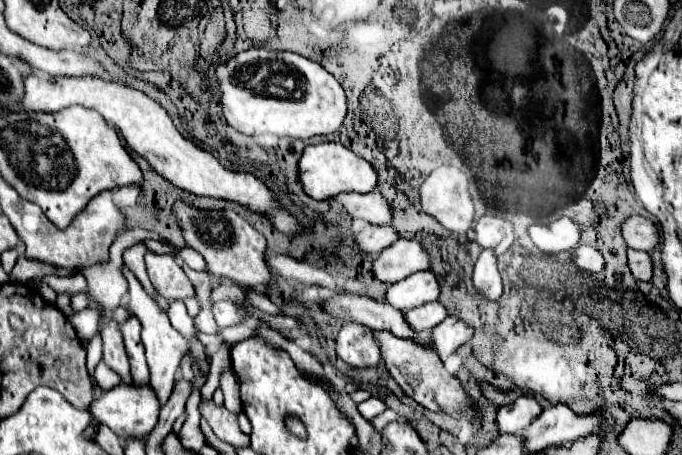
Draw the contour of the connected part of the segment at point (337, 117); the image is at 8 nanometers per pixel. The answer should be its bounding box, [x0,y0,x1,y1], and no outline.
[217,49,347,139]

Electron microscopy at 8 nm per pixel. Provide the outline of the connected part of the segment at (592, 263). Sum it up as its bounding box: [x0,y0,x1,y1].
[573,247,605,273]

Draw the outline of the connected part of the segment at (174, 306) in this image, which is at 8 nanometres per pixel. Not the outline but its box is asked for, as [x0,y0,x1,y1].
[167,301,195,337]

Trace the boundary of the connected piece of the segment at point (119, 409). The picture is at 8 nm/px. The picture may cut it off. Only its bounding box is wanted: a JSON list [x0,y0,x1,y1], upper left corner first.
[91,383,161,439]

